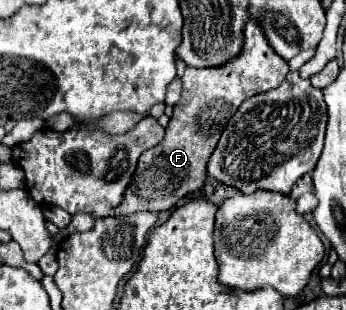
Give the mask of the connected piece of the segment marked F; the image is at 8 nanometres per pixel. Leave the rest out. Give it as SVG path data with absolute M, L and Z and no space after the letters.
M249 21L243 35L243 49L231 61L209 69L185 69L181 77L183 95L175 105L173 117L169 119L165 139L139 157L133 183L125 189L121 205L115 207L115 215L121 217L139 211L169 211L181 197L201 189L207 179L207 161L215 151L227 121L233 117L239 105L251 95L275 89L283 83L289 67L267 45L267 39L263 37L263 33L259 33L259 25L255 25L255 21Z

